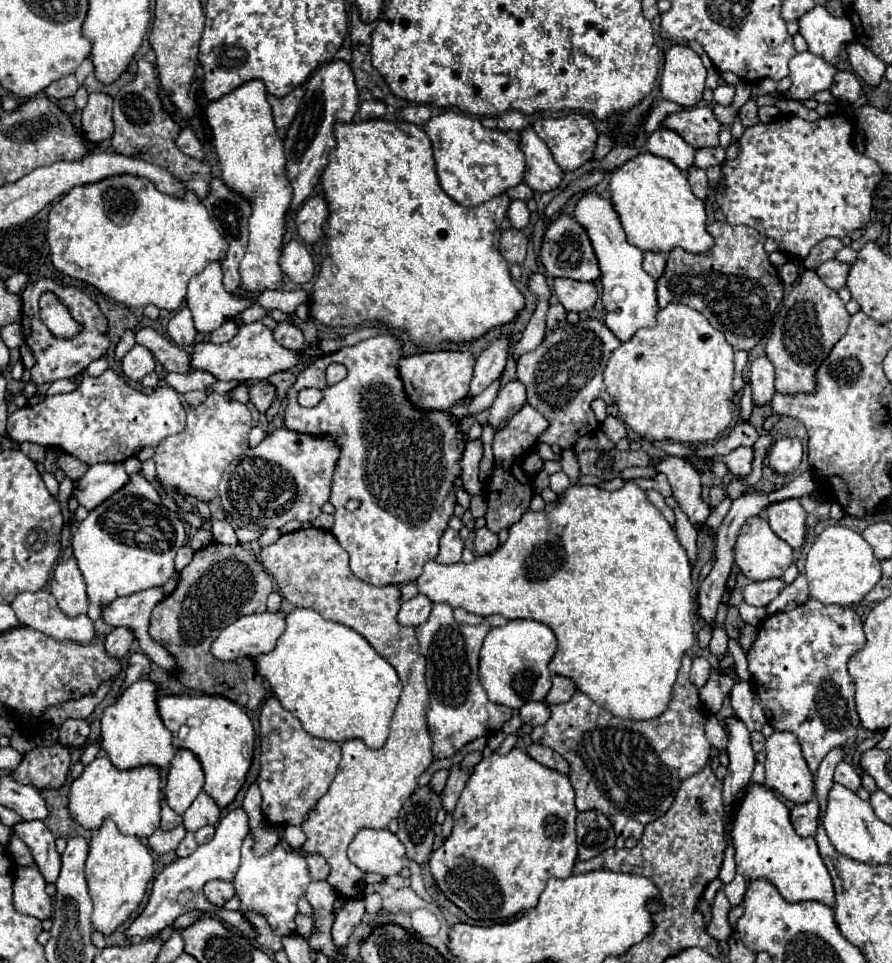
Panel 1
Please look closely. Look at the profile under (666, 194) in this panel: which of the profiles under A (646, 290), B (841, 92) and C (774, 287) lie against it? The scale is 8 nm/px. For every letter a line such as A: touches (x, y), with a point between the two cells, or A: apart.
A: touches (622, 224)
B: apart
C: touches (697, 253)

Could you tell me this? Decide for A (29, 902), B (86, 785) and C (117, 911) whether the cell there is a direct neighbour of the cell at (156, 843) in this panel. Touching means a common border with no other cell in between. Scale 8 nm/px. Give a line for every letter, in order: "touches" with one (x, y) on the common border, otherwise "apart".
A: apart
B: touches (152, 833)
C: touches (148, 846)

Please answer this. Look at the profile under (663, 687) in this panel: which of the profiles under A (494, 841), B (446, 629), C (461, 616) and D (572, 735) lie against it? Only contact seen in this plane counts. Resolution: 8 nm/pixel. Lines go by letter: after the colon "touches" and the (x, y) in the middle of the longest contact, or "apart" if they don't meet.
A: apart
B: touches (446, 603)
C: touches (469, 611)
D: touches (633, 719)

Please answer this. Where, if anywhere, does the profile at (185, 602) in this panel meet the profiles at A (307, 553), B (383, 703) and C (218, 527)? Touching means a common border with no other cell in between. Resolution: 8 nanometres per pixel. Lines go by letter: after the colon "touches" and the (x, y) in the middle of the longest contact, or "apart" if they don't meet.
A: touches (267, 572)
B: touches (255, 666)
C: touches (227, 543)

